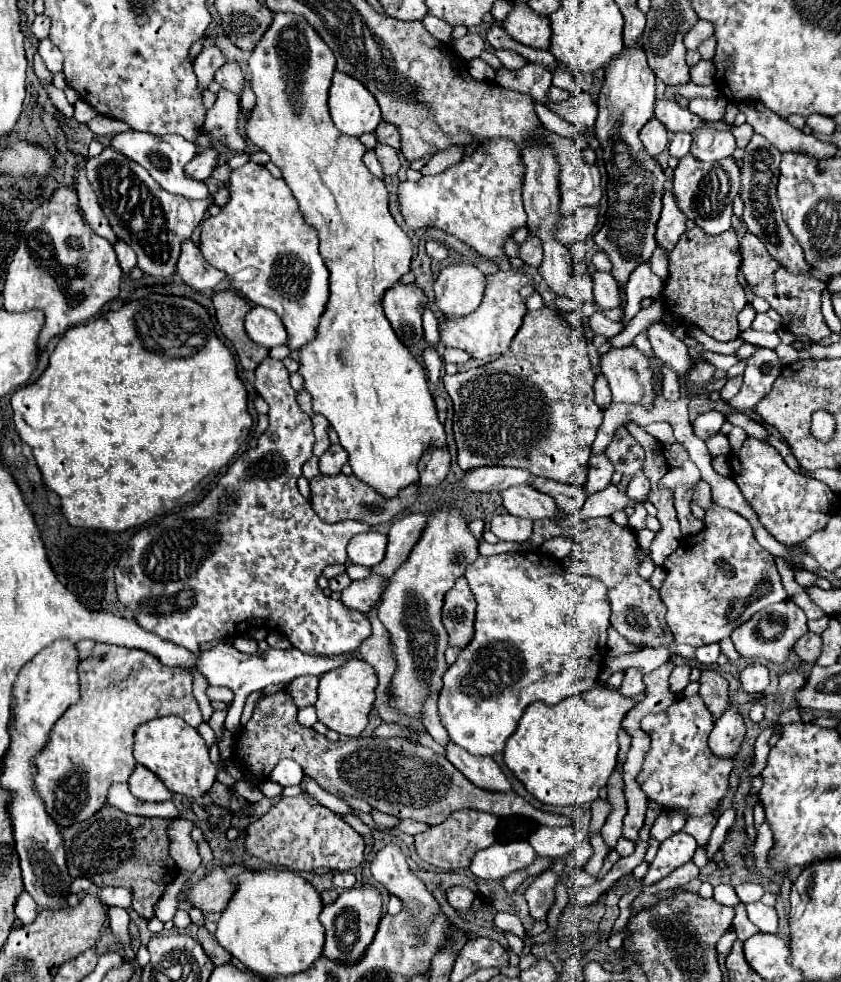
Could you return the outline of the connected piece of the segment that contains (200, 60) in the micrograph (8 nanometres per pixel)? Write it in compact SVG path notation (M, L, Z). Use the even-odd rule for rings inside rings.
M210 45L210 47L204 47L202 53L196 57L194 61L194 73L198 77L198 87L200 91L208 89L208 85L212 83L212 77L214 77L214 71L218 67L222 67L224 63L224 53L216 47L216 45Z

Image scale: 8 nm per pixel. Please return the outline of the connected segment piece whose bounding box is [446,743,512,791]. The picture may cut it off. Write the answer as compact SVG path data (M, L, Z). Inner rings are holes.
M450 743L448 749L448 761L462 771L462 775L472 781L476 787L484 791L512 791L512 785L506 777L506 773L498 767L498 763L492 757L476 757L468 751L460 751L458 745Z

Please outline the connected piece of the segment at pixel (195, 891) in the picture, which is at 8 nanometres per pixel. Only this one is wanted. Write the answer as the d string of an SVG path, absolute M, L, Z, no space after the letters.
M220 865L188 891L188 901L204 913L224 911L236 891L236 877L248 871L244 865Z

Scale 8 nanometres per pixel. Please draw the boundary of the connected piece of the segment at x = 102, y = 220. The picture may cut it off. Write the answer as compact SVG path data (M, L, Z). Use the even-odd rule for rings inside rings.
M84 163L78 165L78 175L76 175L76 181L78 181L78 197L80 197L80 209L82 209L82 215L86 219L86 223L90 225L90 229L104 237L106 241L110 241L110 245L116 243L116 235L114 231L110 229L108 225L108 219L104 217L100 205L98 205L98 199L96 195L90 191L90 183L86 179L86 173L84 173Z

